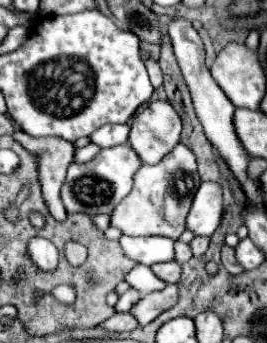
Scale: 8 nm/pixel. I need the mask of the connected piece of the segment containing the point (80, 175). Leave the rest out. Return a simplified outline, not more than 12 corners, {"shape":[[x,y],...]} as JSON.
{"shape":[[129,144],[71,164],[67,214],[109,214],[141,160]]}

